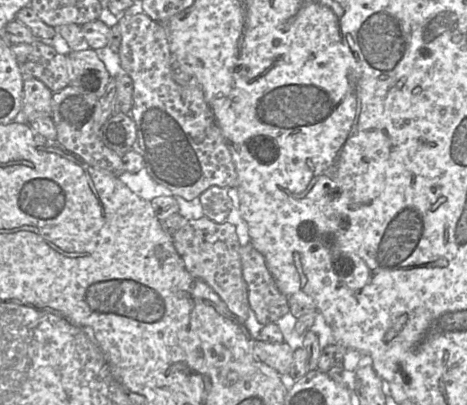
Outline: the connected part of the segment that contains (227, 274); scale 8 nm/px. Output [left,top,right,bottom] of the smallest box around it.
[172,216,253,323]

